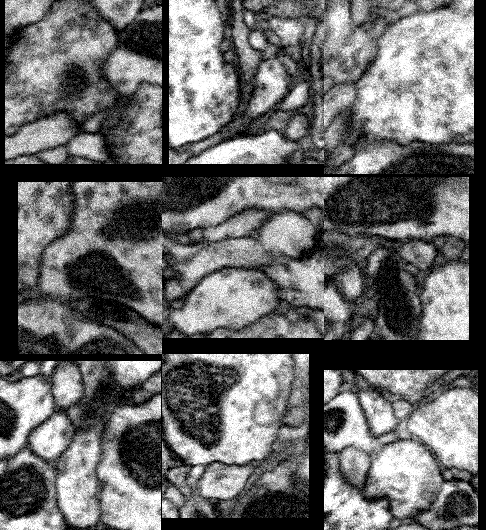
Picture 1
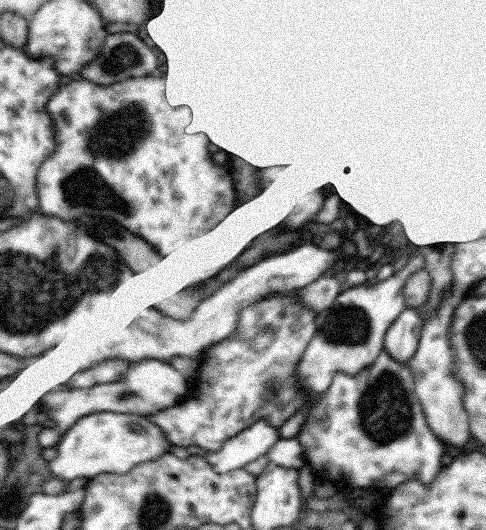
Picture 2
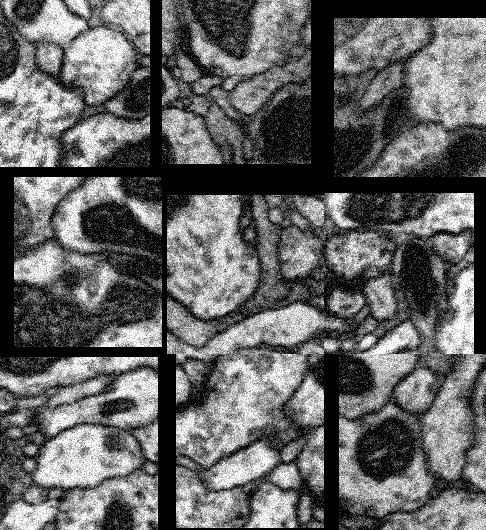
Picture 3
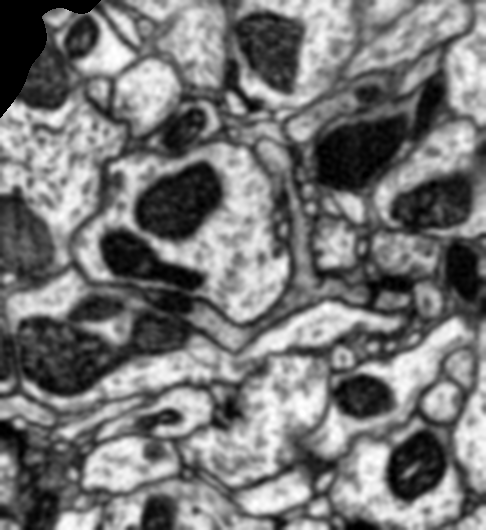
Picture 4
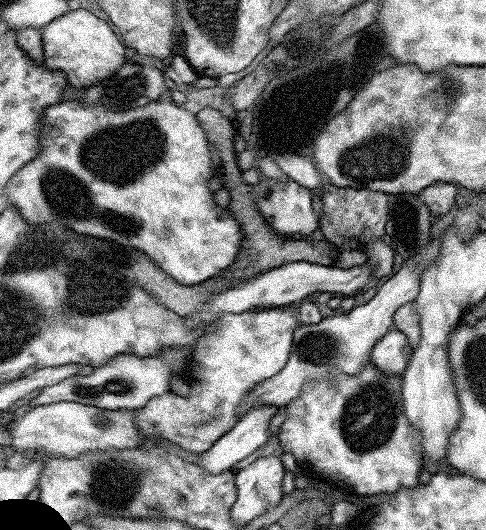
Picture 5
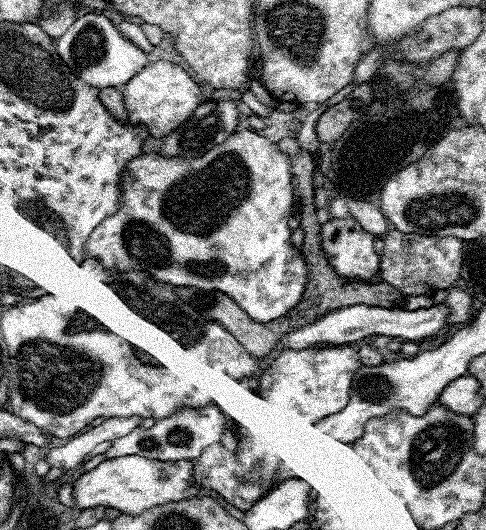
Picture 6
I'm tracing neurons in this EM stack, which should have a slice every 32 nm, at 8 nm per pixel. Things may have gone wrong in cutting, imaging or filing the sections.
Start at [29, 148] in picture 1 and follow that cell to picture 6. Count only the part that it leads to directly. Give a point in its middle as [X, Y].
[288, 504]

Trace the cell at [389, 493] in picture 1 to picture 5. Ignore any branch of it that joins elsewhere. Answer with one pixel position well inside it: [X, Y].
[83, 47]

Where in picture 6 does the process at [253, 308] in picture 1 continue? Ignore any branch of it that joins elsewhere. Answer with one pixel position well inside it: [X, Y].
[131, 483]

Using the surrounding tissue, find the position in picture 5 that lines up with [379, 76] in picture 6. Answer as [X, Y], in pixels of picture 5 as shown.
[291, 33]

